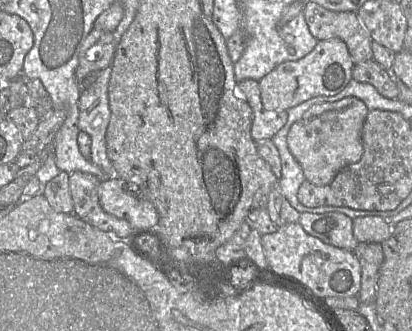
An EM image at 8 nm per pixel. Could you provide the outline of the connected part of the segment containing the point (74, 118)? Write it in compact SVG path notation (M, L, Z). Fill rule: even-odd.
M73 105L69 119L63 122L55 134L53 141L53 155L56 166L68 174L81 171L95 175L100 182L110 178L101 168L94 165L90 159L85 158L79 149L77 126L79 117L78 105Z

